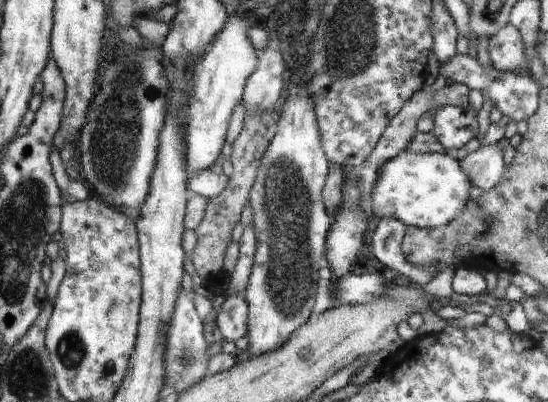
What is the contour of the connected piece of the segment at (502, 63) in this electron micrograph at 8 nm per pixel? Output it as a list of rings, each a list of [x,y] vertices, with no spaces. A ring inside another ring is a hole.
[[[510,22],[490,38],[489,54],[492,67],[497,70],[530,76],[528,58],[532,50],[527,49],[518,29]]]

